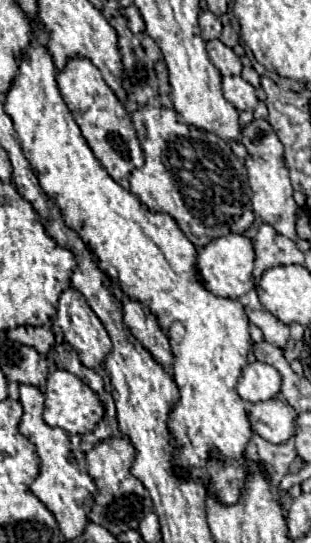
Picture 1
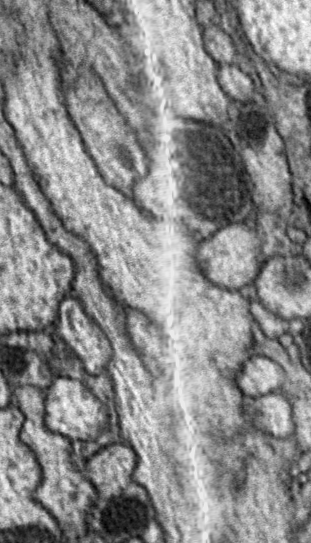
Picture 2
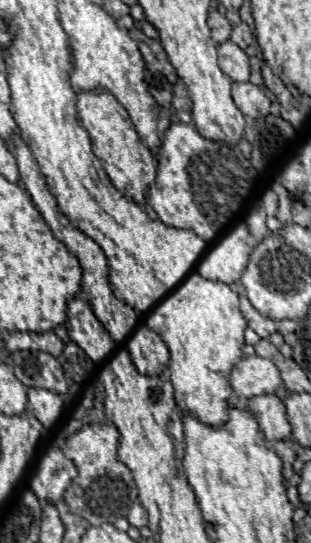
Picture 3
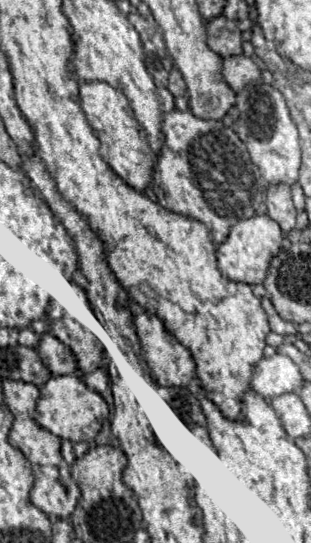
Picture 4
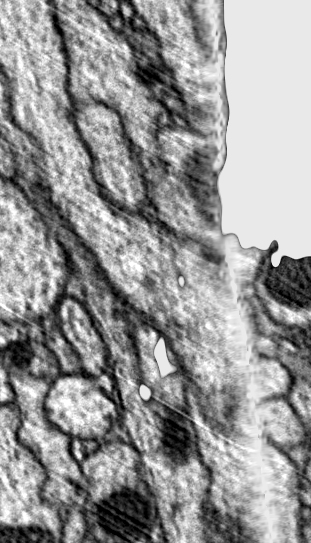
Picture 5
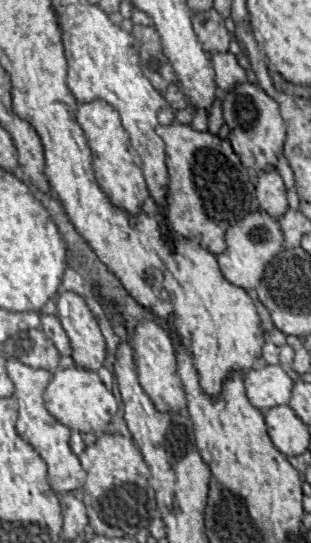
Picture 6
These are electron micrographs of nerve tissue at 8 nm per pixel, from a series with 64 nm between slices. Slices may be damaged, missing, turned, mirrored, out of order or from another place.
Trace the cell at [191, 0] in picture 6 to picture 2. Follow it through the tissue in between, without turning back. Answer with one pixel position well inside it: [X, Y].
[207, 16]

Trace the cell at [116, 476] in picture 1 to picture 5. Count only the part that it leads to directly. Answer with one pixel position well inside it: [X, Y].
[120, 507]

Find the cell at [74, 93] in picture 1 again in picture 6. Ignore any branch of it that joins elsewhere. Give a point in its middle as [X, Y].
[119, 174]

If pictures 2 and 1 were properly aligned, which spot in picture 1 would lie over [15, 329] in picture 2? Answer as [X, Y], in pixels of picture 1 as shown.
[14, 322]

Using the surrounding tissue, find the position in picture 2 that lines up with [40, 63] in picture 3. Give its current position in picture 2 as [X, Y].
[33, 63]

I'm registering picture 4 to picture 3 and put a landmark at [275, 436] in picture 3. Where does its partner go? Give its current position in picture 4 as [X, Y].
[294, 431]

